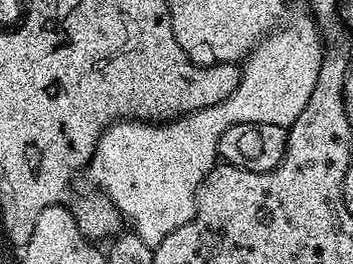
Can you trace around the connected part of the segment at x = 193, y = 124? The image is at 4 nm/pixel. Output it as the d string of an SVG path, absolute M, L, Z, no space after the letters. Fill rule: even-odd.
M305 16L286 26L264 35L243 63L238 88L226 96L226 100L163 124L117 120L98 140L86 166L88 178L100 189L97 191L102 192L103 197L119 208L127 221L128 218L132 221L131 229L147 246L154 248L166 240L174 228L182 228L182 224L187 222L188 212L195 211L196 194L206 175L217 165L217 147L226 128L234 128L234 124L278 124L287 128L302 116L302 108L306 108L306 100L310 100L310 92L314 92L314 84L318 84L318 68L322 68L325 47L321 31L311 17Z

